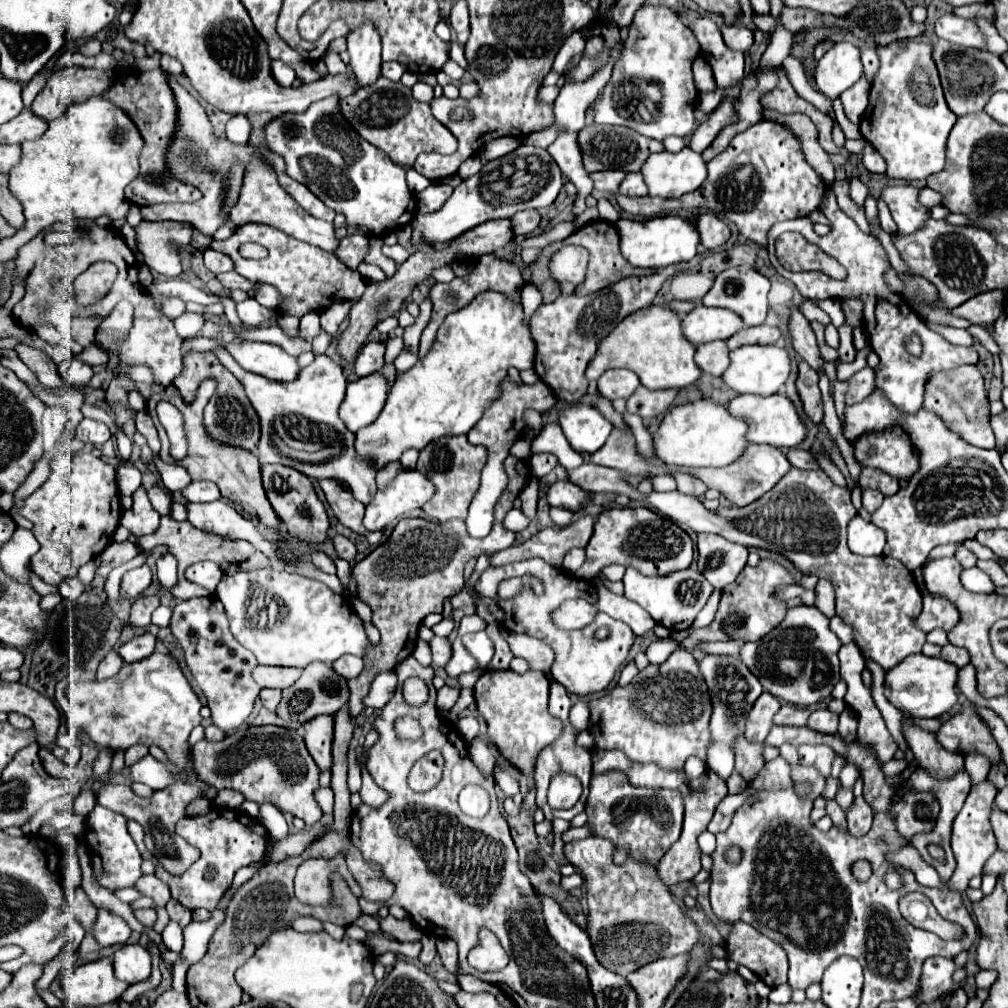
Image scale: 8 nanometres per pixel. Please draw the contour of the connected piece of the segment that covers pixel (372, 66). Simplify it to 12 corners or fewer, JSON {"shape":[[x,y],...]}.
{"shape":[[369,23],[347,37],[359,87],[381,73],[381,37]]}

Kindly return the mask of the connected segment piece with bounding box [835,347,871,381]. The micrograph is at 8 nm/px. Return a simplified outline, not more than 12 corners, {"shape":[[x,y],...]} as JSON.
{"shape":[[869,347],[857,353],[853,363],[841,363],[835,371],[837,381],[849,379],[863,369]]}

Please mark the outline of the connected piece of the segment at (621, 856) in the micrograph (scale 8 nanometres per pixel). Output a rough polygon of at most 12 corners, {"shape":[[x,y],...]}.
{"shape":[[591,777],[587,827],[617,863],[657,865],[679,839],[681,795]]}

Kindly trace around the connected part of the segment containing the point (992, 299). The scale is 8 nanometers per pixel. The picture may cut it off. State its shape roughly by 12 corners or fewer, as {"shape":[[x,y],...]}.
{"shape":[[1003,291],[979,293],[951,309],[973,325],[991,325],[1005,309]]}

